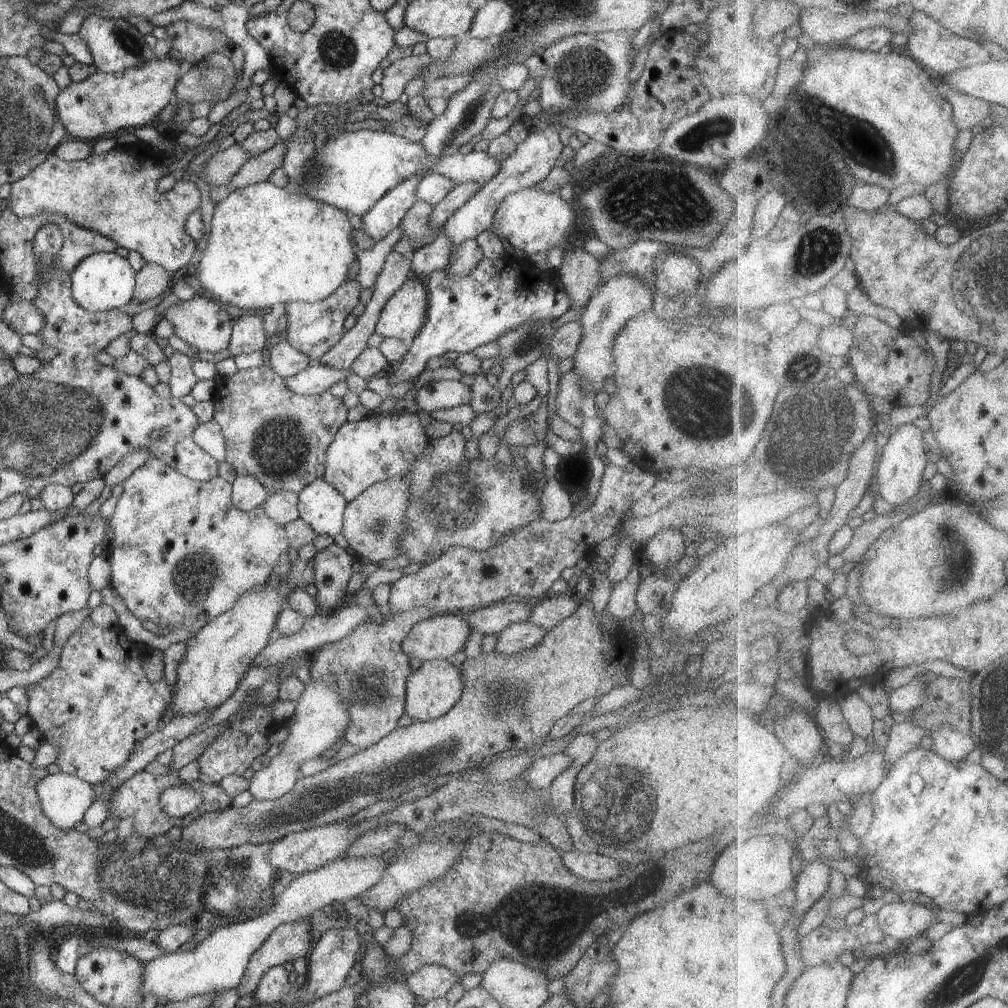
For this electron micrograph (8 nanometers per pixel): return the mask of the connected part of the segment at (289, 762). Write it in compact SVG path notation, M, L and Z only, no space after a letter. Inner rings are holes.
M311 680L309 685L305 685L305 691L297 701L298 707L295 714L285 724L289 735L283 741L282 752L272 759L269 766L256 771L251 778L249 791L254 799L276 800L290 792L296 781L301 778L299 765L306 760L319 757L324 752L333 753L340 735L346 734L345 730L349 727L349 715L345 705L341 704L341 696L333 681L330 685L326 685L323 681Z

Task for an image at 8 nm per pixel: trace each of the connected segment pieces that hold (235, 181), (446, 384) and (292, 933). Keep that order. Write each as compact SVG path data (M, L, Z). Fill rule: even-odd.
M290 139L284 142L280 140L272 148L262 152L261 155L250 157L221 192L231 193L237 188L266 181L272 174L272 171L276 170L283 163L286 145Z
M442 379L430 381L422 386L414 396L418 410L422 412L451 409L468 405L472 400L472 389L459 380Z
M304 920L281 924L272 931L271 936L250 957L241 983L237 986L239 998L252 995L268 969L305 958L310 952L311 940L310 922Z

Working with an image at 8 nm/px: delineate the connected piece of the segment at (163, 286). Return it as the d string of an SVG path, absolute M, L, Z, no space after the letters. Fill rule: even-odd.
M146 263L135 274L134 297L141 300L151 299L164 295L172 284L173 273L169 273L163 266L156 263Z

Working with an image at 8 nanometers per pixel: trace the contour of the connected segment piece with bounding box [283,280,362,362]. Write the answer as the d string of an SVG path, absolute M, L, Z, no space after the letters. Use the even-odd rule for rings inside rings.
M346 280L330 296L315 303L290 301L285 304L288 317L287 327L283 334L298 352L308 356L311 362L318 362L324 353L332 348L344 336L344 320L351 314L352 309L359 303L361 286L356 280Z

